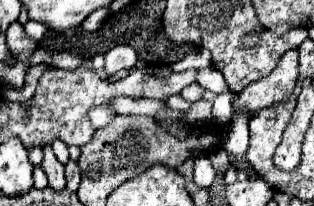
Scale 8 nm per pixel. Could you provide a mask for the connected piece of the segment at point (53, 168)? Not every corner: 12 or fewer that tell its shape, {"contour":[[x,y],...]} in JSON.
{"contour":[[44,146],[42,168],[48,186],[66,188],[64,165],[58,162],[52,146]]}

